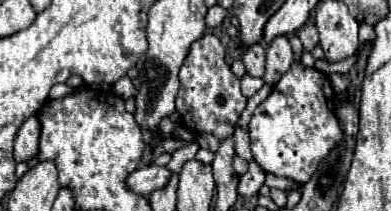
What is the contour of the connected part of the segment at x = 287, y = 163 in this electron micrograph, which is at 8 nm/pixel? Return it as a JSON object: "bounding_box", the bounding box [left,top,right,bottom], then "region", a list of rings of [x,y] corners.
{"bounding_box":[248,63,342,183],"region":[[[292,63],[290,71],[272,87],[268,99],[256,107],[248,125],[254,161],[266,173],[306,183],[320,161],[342,139],[332,99],[334,91],[324,73]]]}

